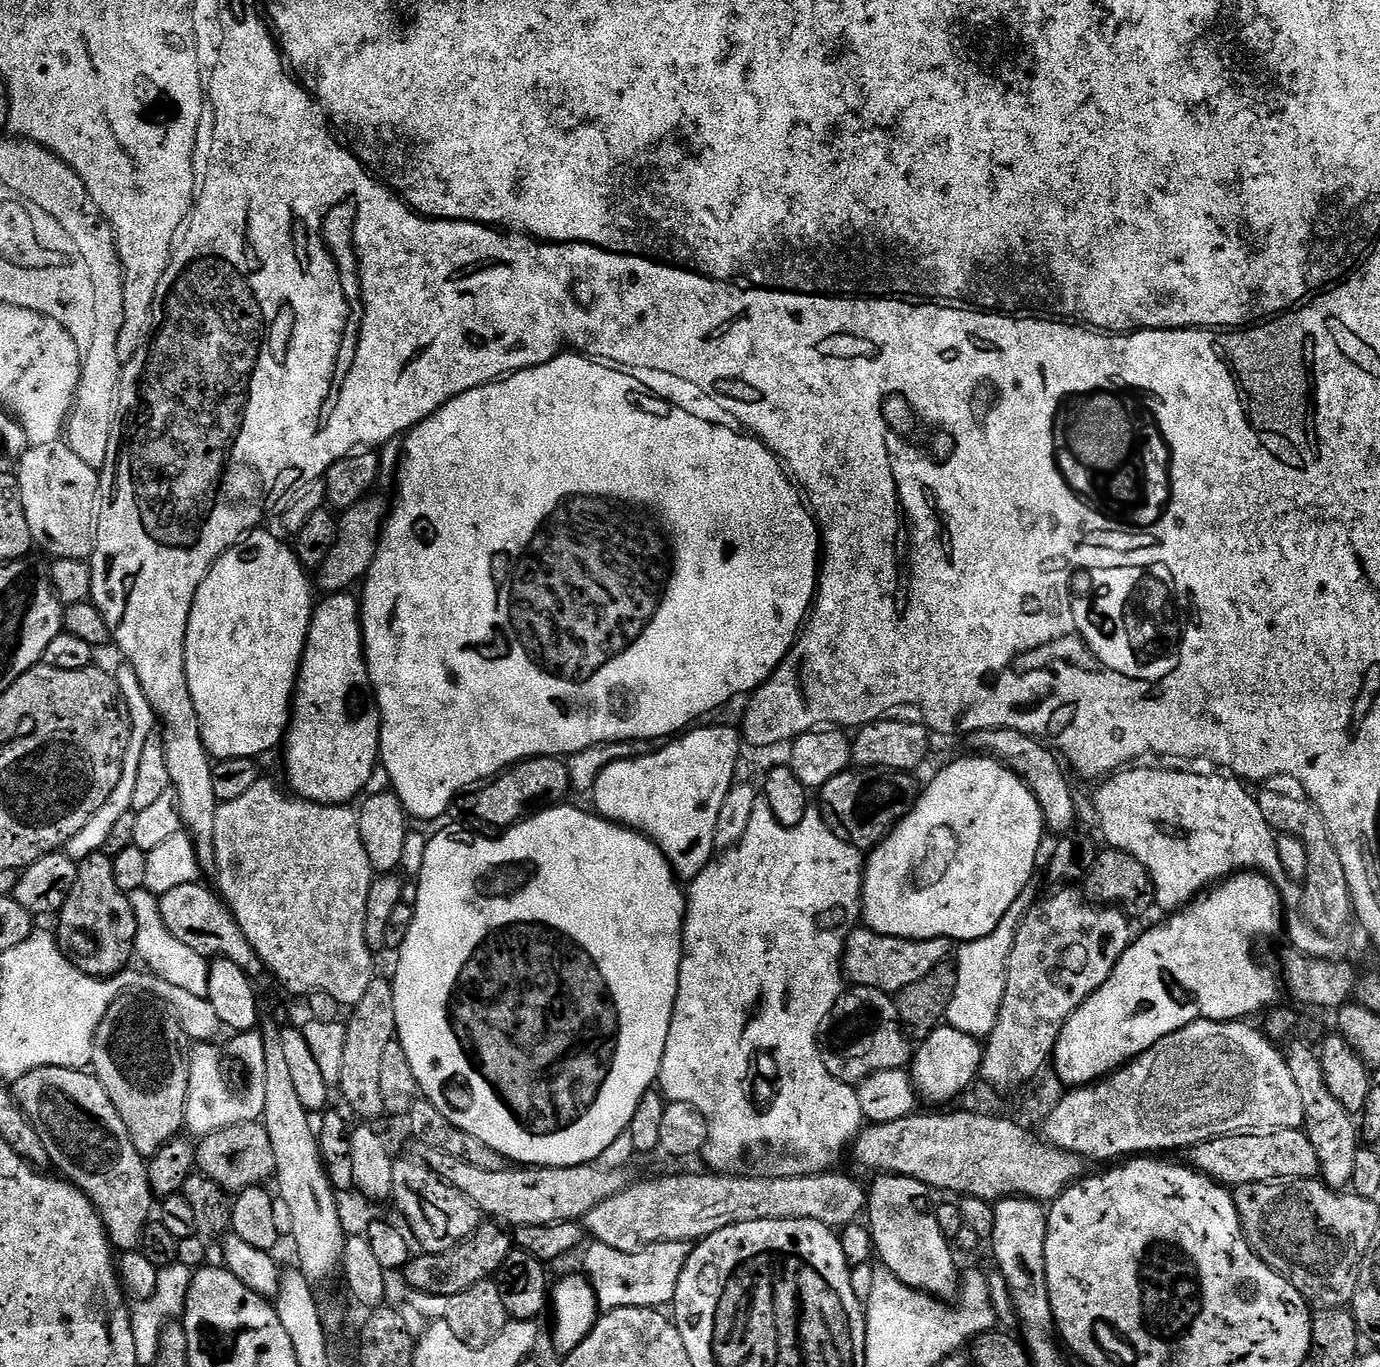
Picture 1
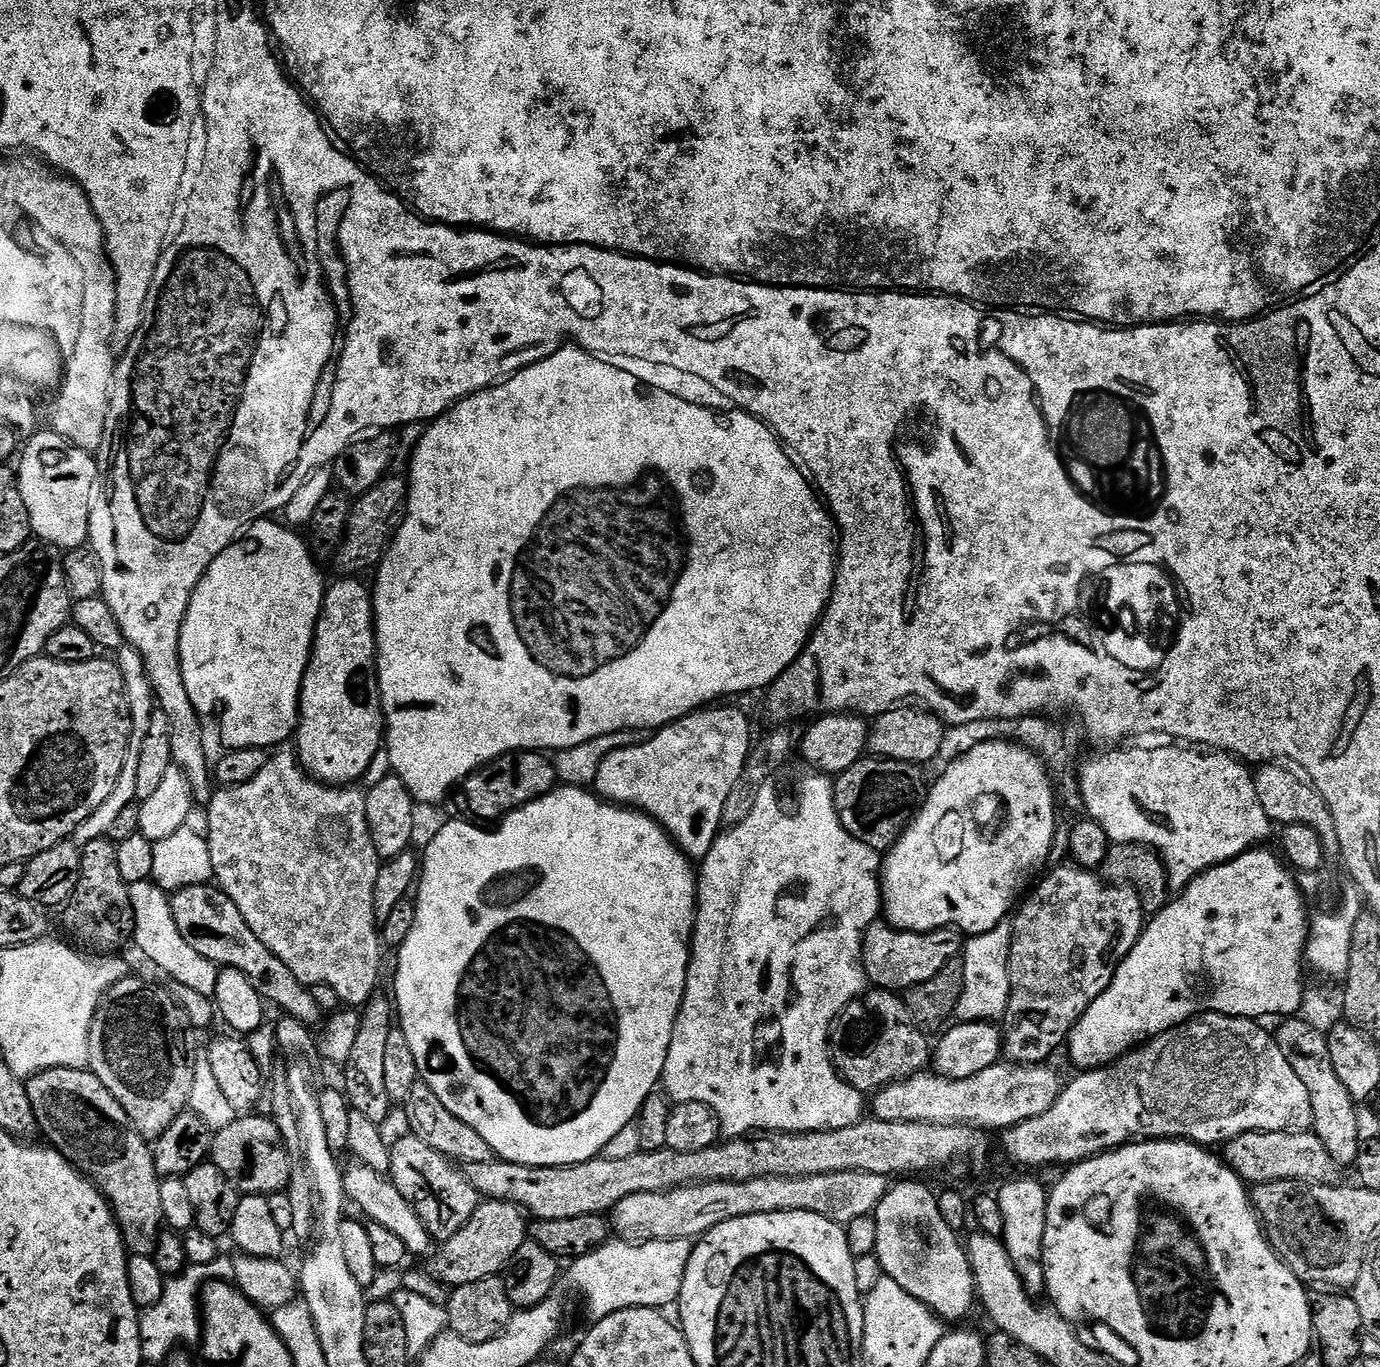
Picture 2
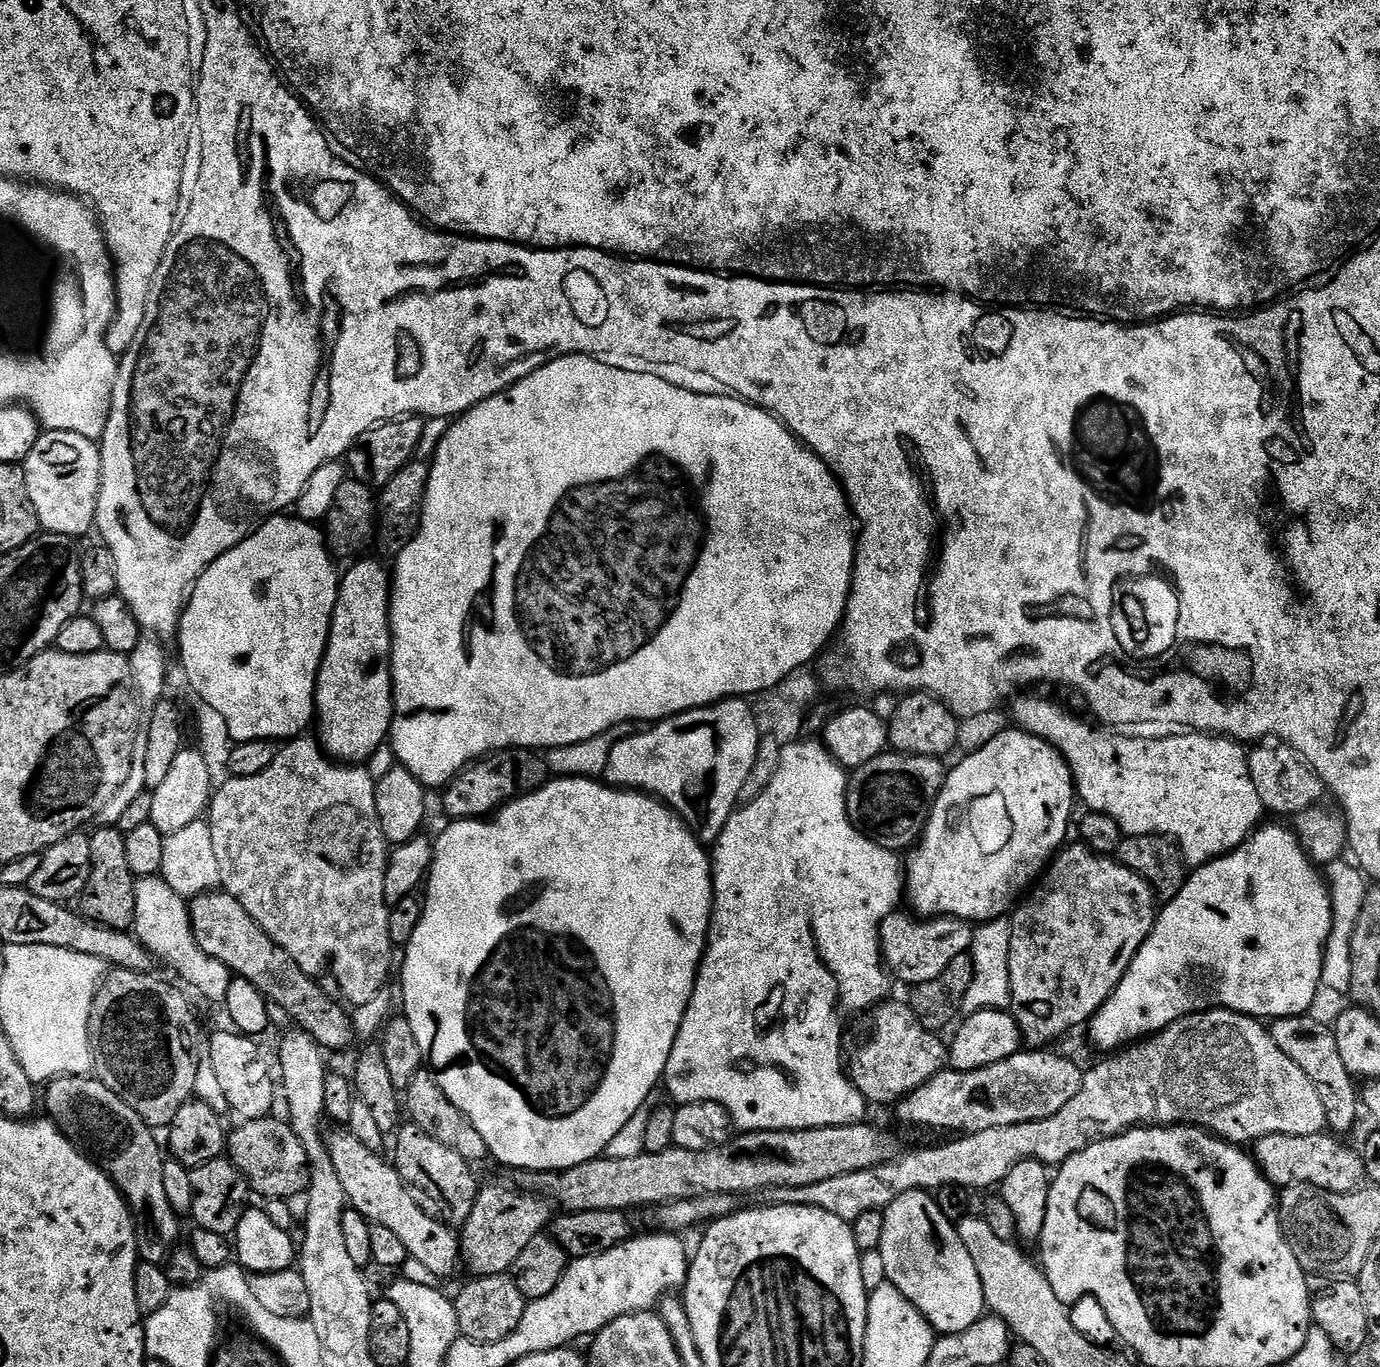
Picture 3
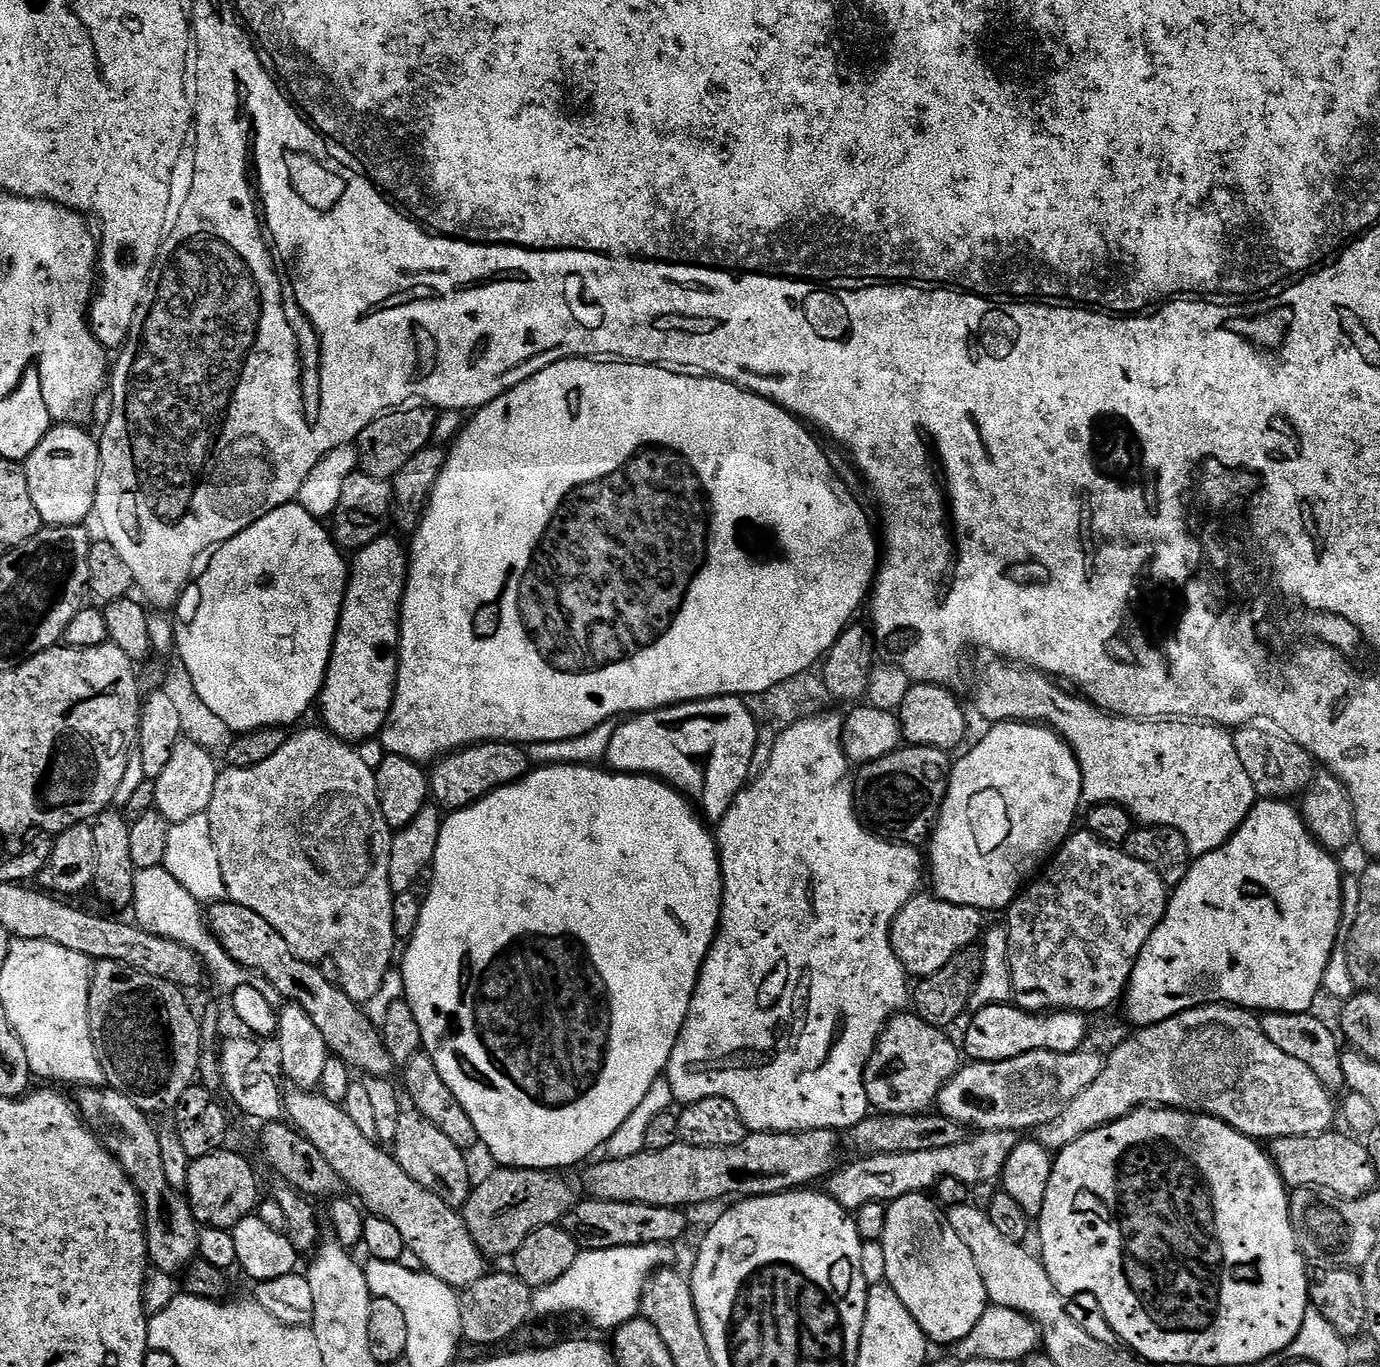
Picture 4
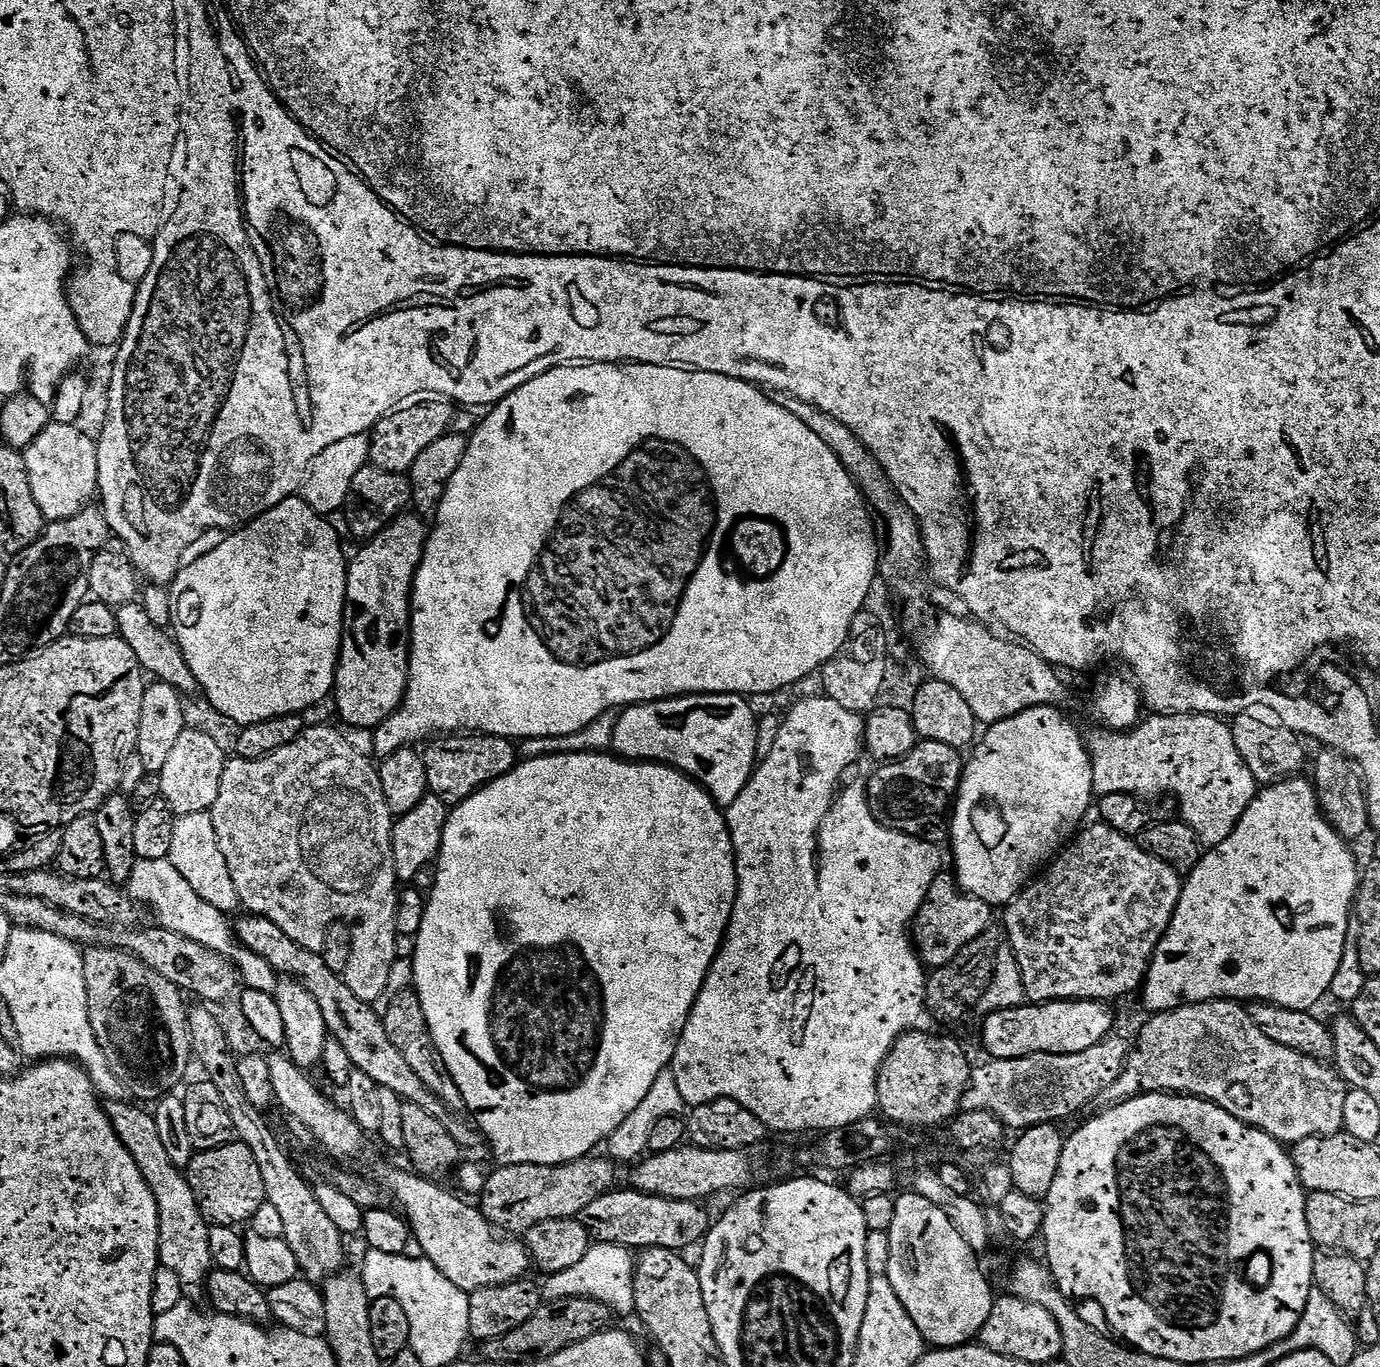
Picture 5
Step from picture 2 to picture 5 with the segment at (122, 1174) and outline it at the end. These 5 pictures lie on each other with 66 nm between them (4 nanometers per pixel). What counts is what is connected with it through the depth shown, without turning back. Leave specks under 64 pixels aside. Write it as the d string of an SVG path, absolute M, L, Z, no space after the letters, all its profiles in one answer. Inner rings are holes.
M127 1099L113 1100L107 1105L108 1117L120 1140L130 1150L142 1170L148 1185L154 1190L160 1219L160 1267L174 1270L182 1278L185 1297L192 1302L205 1299L205 1284L214 1269L210 1252L210 1225L200 1215L200 1207L190 1186L185 1169L170 1162L170 1154L158 1134L156 1117L139 1103L127 1104Z

